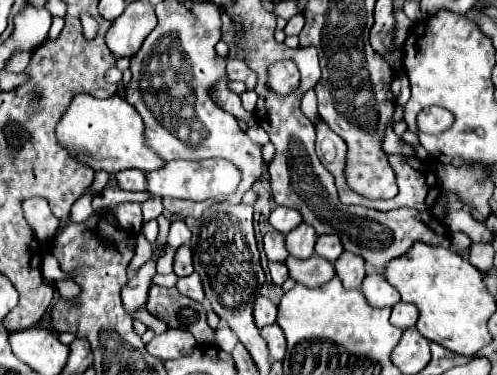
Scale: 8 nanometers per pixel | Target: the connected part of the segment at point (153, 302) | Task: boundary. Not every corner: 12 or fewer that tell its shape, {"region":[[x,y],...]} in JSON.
{"region":[[151,286],[147,310],[211,344],[205,308],[177,288]]}

